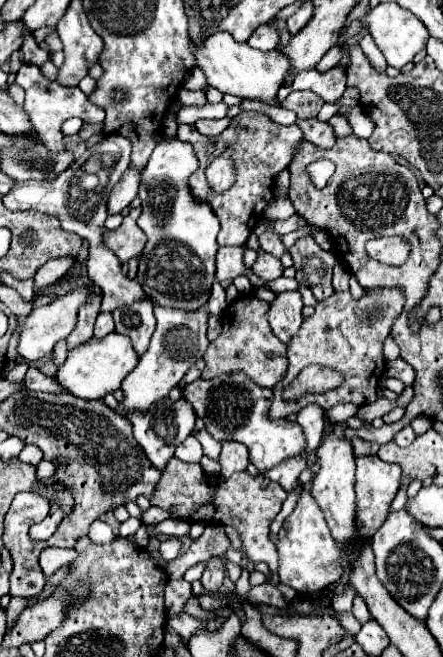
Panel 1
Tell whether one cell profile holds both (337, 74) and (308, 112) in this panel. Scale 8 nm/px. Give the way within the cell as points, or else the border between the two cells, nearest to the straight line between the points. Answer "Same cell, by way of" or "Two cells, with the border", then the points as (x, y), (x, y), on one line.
Two cells, with the border (282, 103), (287, 99), (291, 91), (305, 90), (314, 91), (323, 99), (324, 103)

